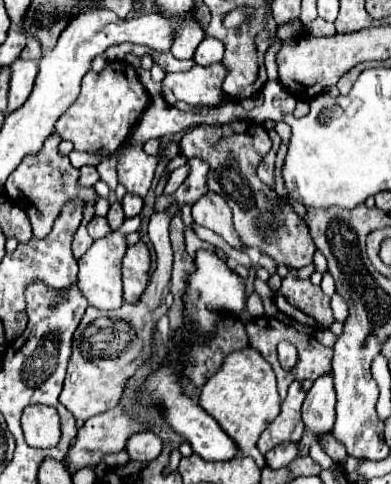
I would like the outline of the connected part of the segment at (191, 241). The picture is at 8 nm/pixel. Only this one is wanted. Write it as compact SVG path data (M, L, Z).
M185 228L185 246L187 246L187 252L189 252L191 256L195 256L195 252L197 252L199 248L209 248L209 244L203 242L203 240L199 240L191 228Z

